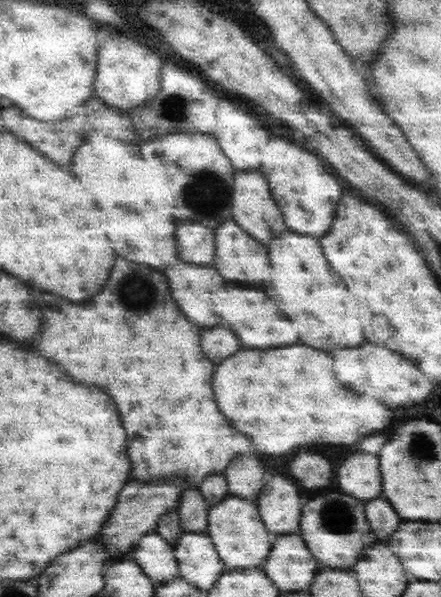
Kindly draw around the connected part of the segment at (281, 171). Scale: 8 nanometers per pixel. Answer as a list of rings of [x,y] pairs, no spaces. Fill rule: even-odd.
[[[276,137],[268,141],[264,165],[258,170],[268,179],[273,196],[286,215],[289,229],[308,233],[312,237],[324,237],[328,233],[342,197],[342,185],[338,183],[336,174],[330,173],[328,165],[324,165],[319,155],[311,153],[297,140]]]

